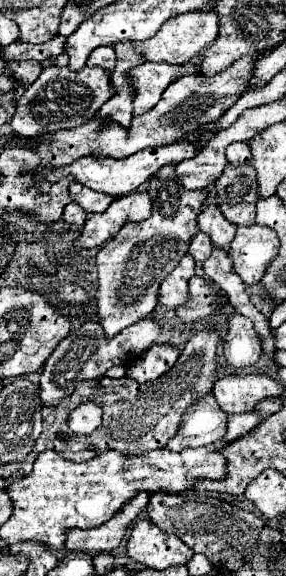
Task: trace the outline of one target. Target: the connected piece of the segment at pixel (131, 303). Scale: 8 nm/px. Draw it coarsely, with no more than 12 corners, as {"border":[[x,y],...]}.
{"border":[[175,163],[151,179],[153,213],[97,253],[107,337],[145,319],[189,251],[207,189]]}

